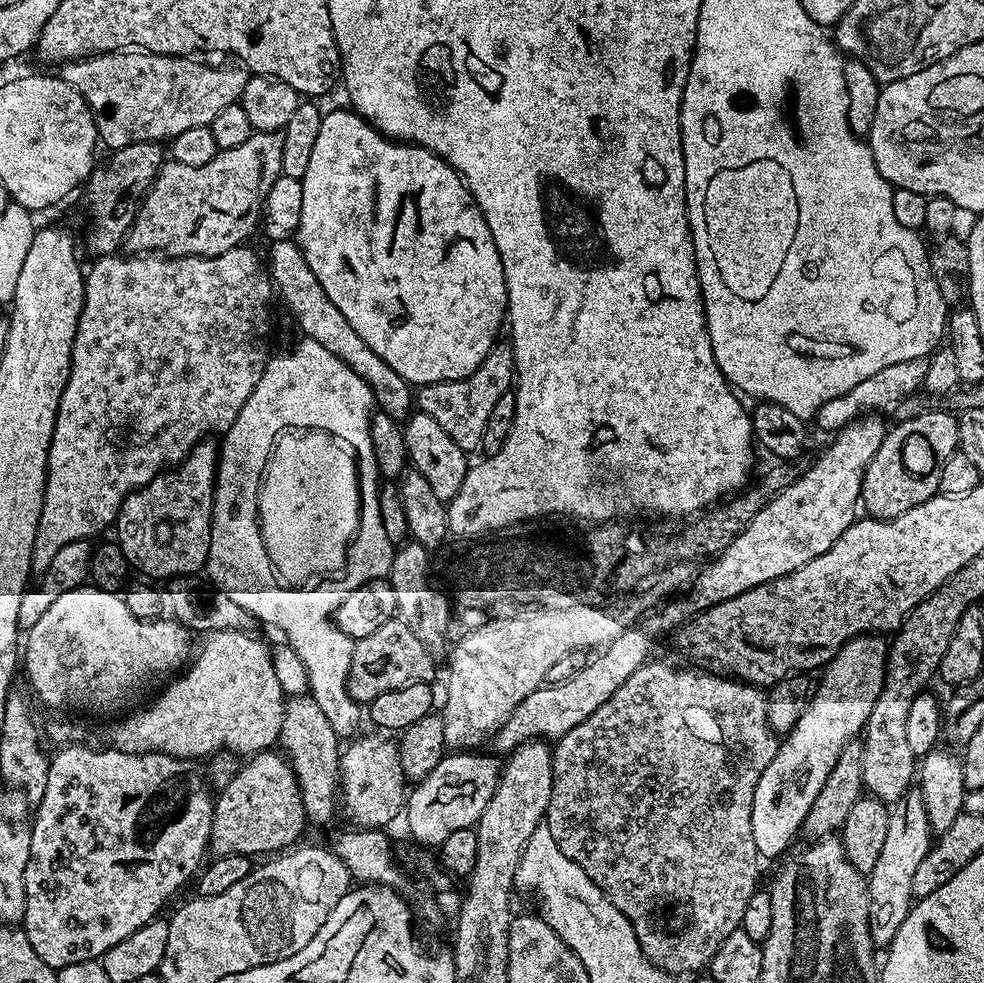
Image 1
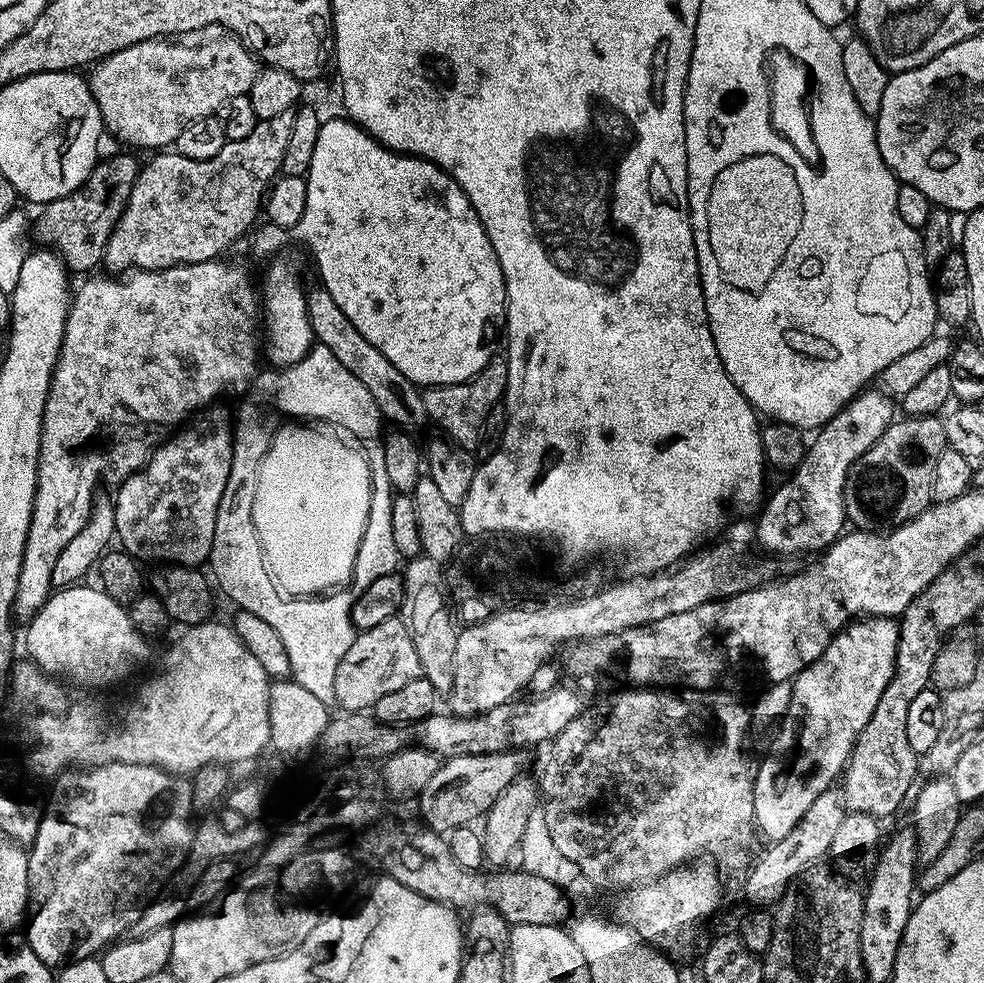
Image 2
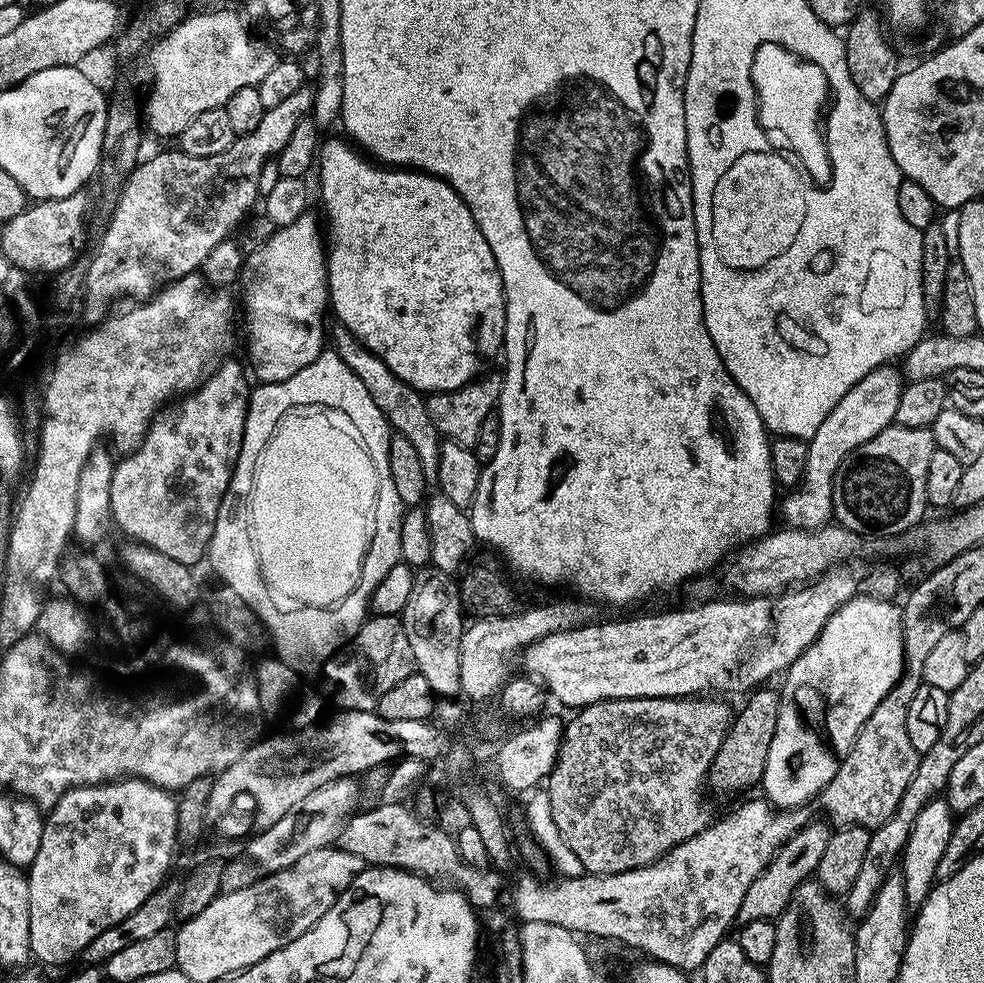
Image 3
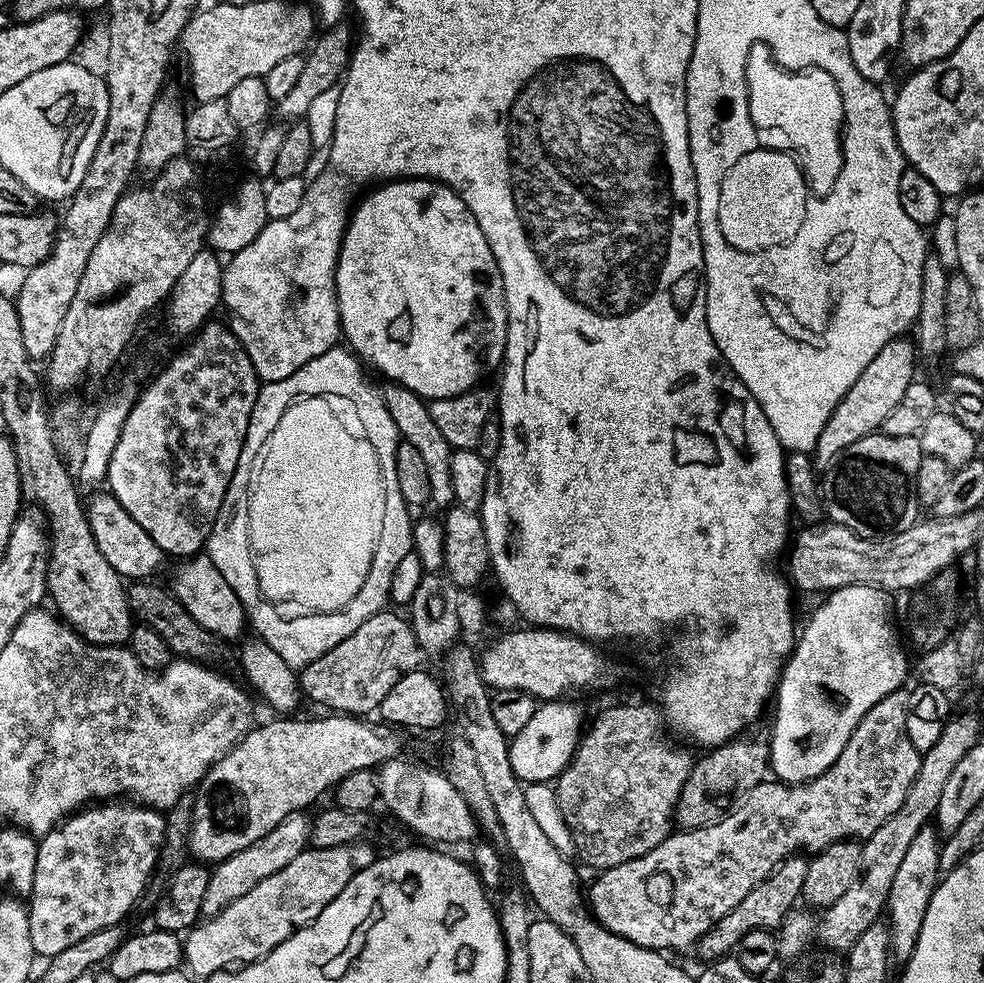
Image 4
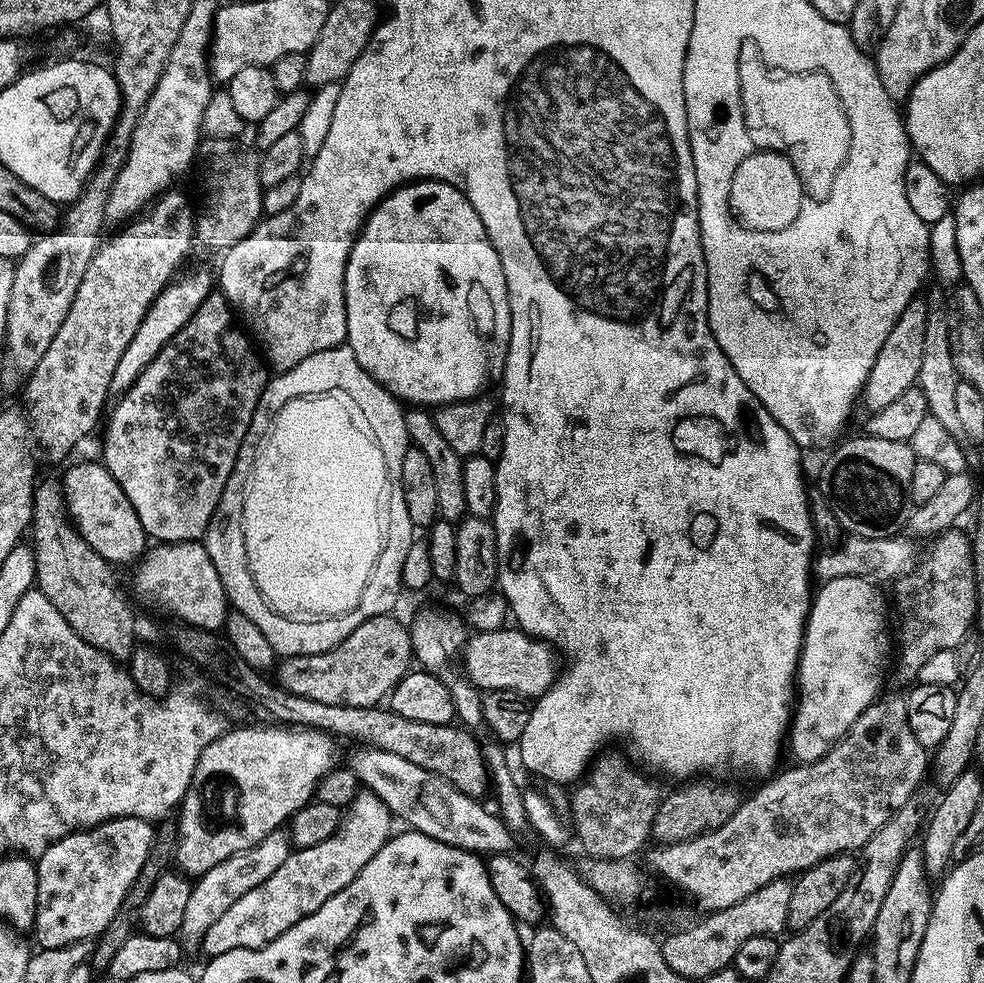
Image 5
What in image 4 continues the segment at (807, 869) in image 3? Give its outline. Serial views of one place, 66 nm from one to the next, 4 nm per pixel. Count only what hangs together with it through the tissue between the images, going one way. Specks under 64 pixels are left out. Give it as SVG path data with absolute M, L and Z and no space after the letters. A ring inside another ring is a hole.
M804 854L792 856L780 863L765 880L758 882L758 886L754 886L754 890L750 890L750 894L746 894L746 898L742 898L742 902L738 902L738 906L726 914L726 918L719 920L697 942L695 951L700 952L701 961L711 962L729 955L738 946L738 942L750 934L750 930L779 929L781 922L794 911L802 897L802 882L806 882L808 861L809 857Z

